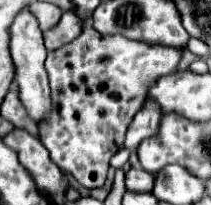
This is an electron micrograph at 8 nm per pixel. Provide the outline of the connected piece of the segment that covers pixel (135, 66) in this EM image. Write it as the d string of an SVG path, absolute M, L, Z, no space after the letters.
M86 25L82 33L64 47L48 51L46 71L52 89L52 113L50 119L40 125L40 141L50 151L52 161L86 189L102 187L106 181L110 157L122 149L126 127L130 125L130 119L136 115L136 111L142 109L146 83L154 83L154 79L174 73L180 59L182 49L178 47L158 43L150 45L146 41L134 41L122 35L102 35L92 25Z

